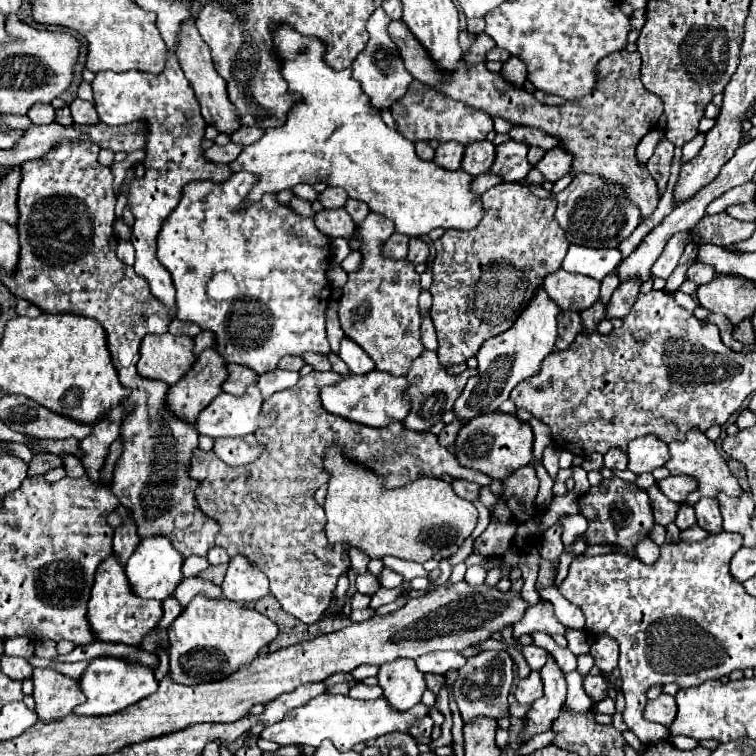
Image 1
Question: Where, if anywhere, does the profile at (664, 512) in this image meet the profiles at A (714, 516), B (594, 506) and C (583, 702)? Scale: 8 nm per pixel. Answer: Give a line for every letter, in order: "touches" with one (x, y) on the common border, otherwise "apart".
A: apart
B: touches (650, 507)
C: apart

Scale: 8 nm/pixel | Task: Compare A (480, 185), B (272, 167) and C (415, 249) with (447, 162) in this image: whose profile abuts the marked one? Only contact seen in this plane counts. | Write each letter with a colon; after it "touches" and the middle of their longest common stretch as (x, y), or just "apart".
A: apart
B: touches (443, 167)
C: apart

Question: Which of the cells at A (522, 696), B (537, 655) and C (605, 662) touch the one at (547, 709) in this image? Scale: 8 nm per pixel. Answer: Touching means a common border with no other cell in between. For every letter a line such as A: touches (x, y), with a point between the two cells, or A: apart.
A: touches (543, 688)
B: touches (545, 662)
C: apart

